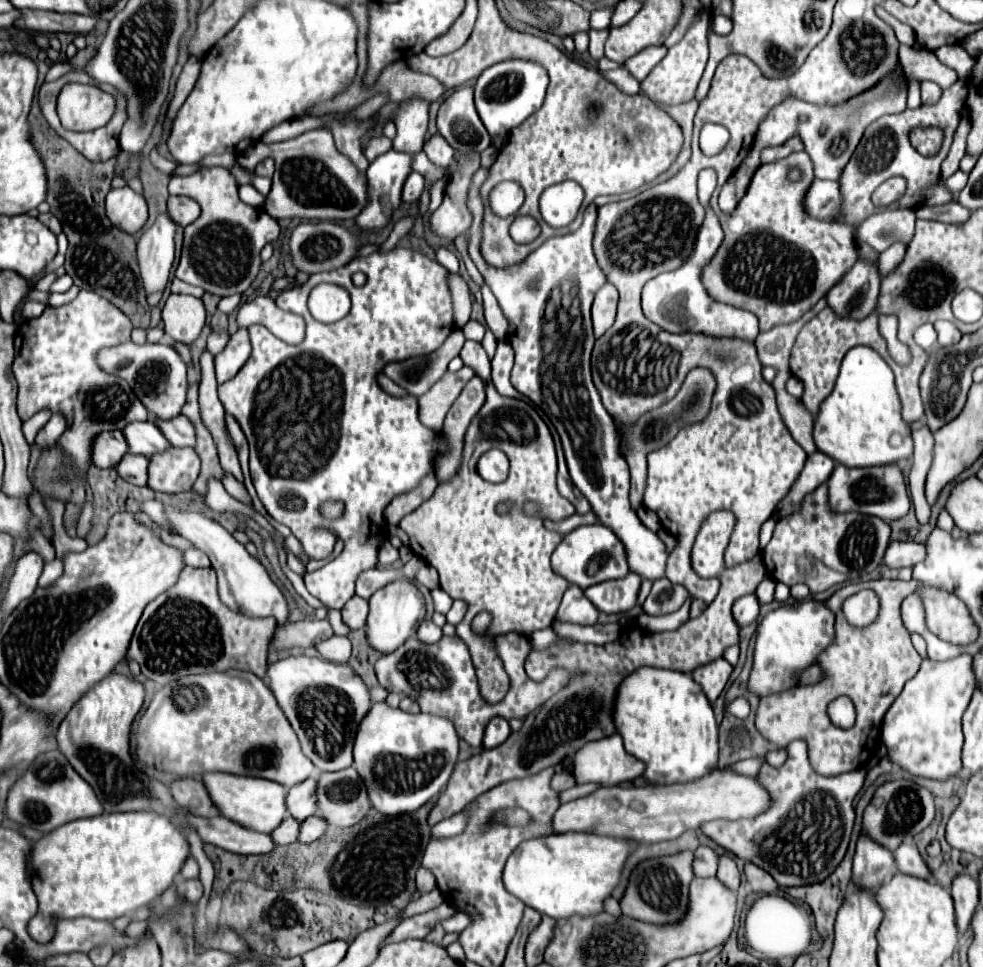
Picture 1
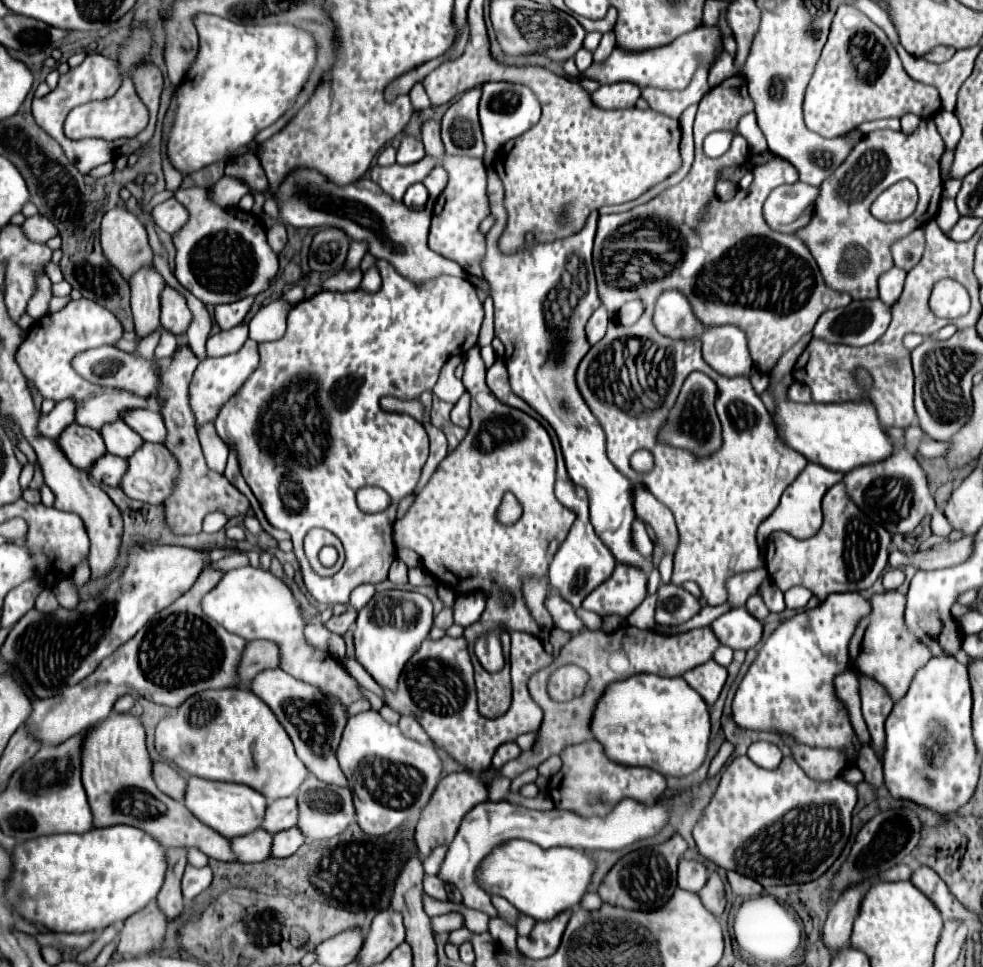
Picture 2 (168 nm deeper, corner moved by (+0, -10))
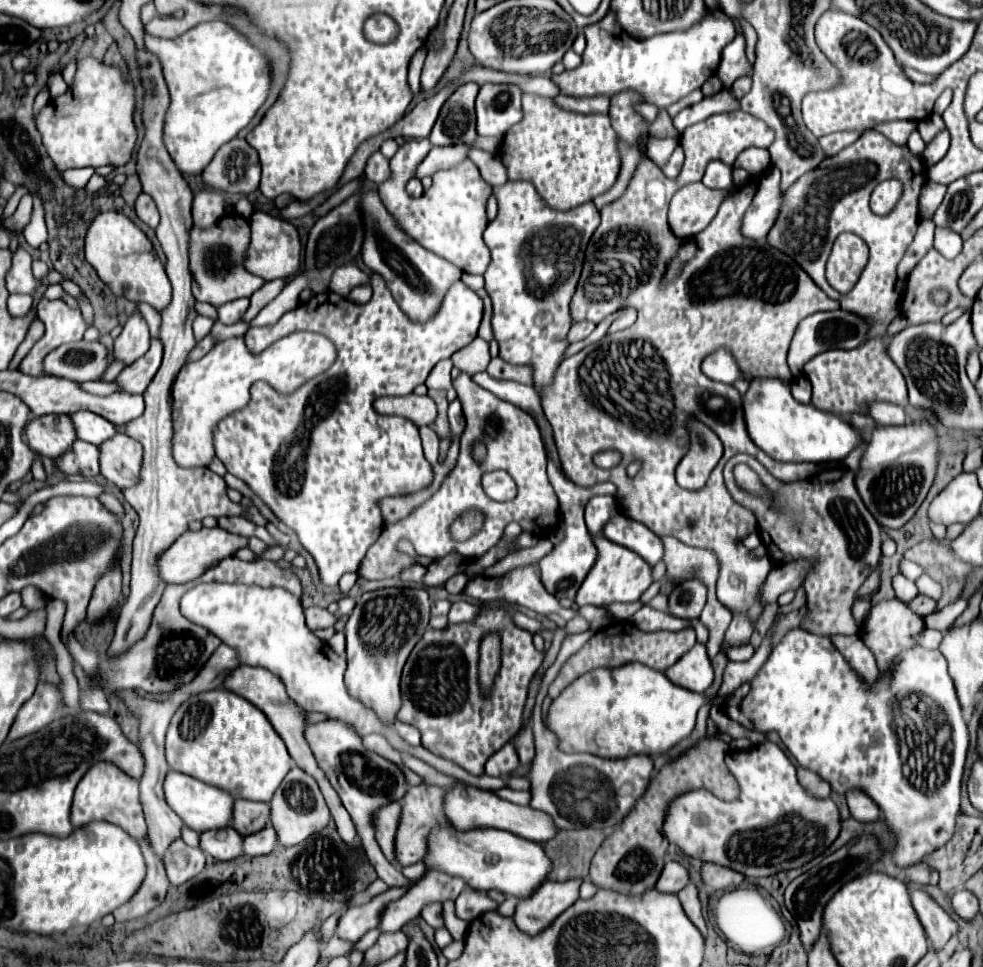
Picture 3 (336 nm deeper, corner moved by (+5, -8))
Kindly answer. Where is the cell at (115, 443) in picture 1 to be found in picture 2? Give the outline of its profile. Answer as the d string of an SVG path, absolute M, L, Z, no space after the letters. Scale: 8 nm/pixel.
M71 422L65 428L65 434L55 442L65 450L65 456L71 458L73 466L81 470L89 470L89 466L105 454L105 444L99 432L89 430L87 426L77 426L77 422Z

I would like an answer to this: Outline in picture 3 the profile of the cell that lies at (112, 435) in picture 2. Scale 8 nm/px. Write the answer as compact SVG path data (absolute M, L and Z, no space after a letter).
M76 412L76 414L72 414L72 422L76 424L76 432L78 432L80 440L90 442L94 446L100 446L106 440L110 440L112 436L116 436L114 424L110 424L108 420L104 420L102 416L96 416L92 412Z

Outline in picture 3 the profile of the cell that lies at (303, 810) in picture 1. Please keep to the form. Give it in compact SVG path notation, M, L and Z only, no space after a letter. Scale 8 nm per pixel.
M238 800L236 802L236 818L232 826L246 834L254 834L262 830L270 822L270 804L268 802L252 802L252 800Z

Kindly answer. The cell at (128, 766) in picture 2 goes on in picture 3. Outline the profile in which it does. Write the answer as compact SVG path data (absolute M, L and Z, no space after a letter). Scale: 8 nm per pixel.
M96 762L80 780L76 792L74 792L74 802L72 802L72 812L70 820L74 828L84 826L94 820L104 820L110 824L116 824L128 834L132 834L138 842L142 842L148 836L148 826L140 802L140 790L138 790L138 780L128 776L124 770L120 770L112 762Z

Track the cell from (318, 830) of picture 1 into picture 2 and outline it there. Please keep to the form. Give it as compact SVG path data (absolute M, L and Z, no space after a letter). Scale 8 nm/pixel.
M289 828L279 834L273 834L273 858L285 858L297 852L297 848L305 842L305 836L299 828Z

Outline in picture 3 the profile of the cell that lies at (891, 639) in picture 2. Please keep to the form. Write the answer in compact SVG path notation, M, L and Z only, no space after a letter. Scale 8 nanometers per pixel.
M892 598L892 600L880 600L870 608L870 614L866 616L858 636L874 654L880 674L886 674L892 668L896 656L900 656L904 650L918 646L916 638L922 634L924 628L926 628L926 624L924 624L924 618L920 614L912 612L902 600Z

